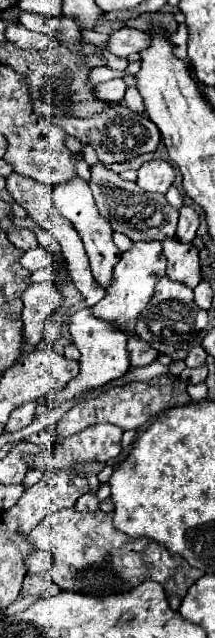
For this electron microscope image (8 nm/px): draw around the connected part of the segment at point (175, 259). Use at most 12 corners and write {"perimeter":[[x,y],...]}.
{"perimeter":[[163,239],[167,277],[195,287],[199,251]]}

